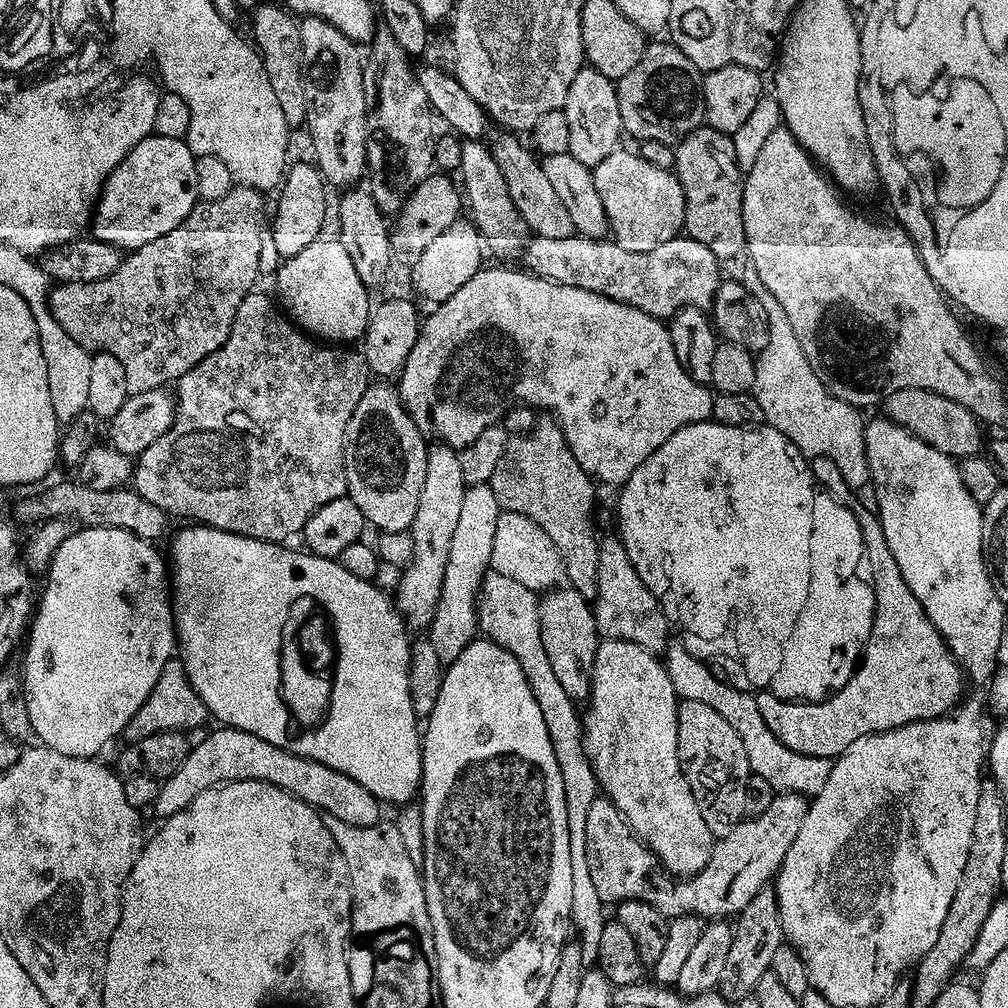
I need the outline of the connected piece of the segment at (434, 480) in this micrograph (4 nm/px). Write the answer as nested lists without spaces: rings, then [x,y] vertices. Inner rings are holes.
[[[437,443],[428,453],[426,486],[422,486],[422,502],[418,502],[418,518],[414,518],[410,535],[414,542],[414,558],[403,569],[400,585],[394,591],[394,603],[409,629],[428,630],[434,622],[443,596],[443,582],[448,575],[454,534],[462,515],[463,499],[468,492],[466,478],[462,478],[460,452]]]

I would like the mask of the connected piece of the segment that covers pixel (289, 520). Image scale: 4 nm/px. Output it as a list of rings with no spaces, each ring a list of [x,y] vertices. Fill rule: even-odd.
[[[257,290],[242,302],[238,310],[238,318],[232,327],[232,333],[224,347],[210,358],[206,358],[190,374],[178,381],[178,415],[176,427],[167,432],[150,450],[138,457],[134,468],[134,490],[150,506],[158,506],[158,510],[168,513],[169,517],[181,516],[184,522],[195,522],[200,526],[216,528],[219,532],[233,532],[236,536],[245,536],[251,540],[265,540],[267,544],[288,542],[291,536],[299,537],[310,522],[310,518],[322,506],[330,506],[330,502],[345,499],[348,494],[348,479],[344,465],[344,450],[348,443],[348,427],[354,418],[354,410],[358,410],[358,402],[368,393],[370,373],[368,361],[359,351],[348,346],[325,346],[315,339],[309,338],[281,309],[277,301],[263,296]]]

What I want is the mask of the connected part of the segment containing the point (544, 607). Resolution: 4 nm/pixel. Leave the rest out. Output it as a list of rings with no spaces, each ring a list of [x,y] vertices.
[[[552,590],[540,601],[540,621],[542,622],[542,642],[546,646],[546,658],[554,666],[554,675],[562,690],[577,702],[587,701],[592,695],[592,668],[602,643],[596,625],[593,605],[582,594],[571,590]]]

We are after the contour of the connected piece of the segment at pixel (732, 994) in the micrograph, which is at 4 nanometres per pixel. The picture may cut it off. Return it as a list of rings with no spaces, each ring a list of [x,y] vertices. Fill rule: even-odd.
[[[767,886],[745,909],[739,912],[734,924],[734,946],[730,946],[730,958],[726,961],[726,971],[722,974],[722,982],[718,989],[734,1006],[742,1002],[742,998],[755,993],[758,982],[772,971],[774,954],[786,943],[780,903],[776,897],[776,889]]]

